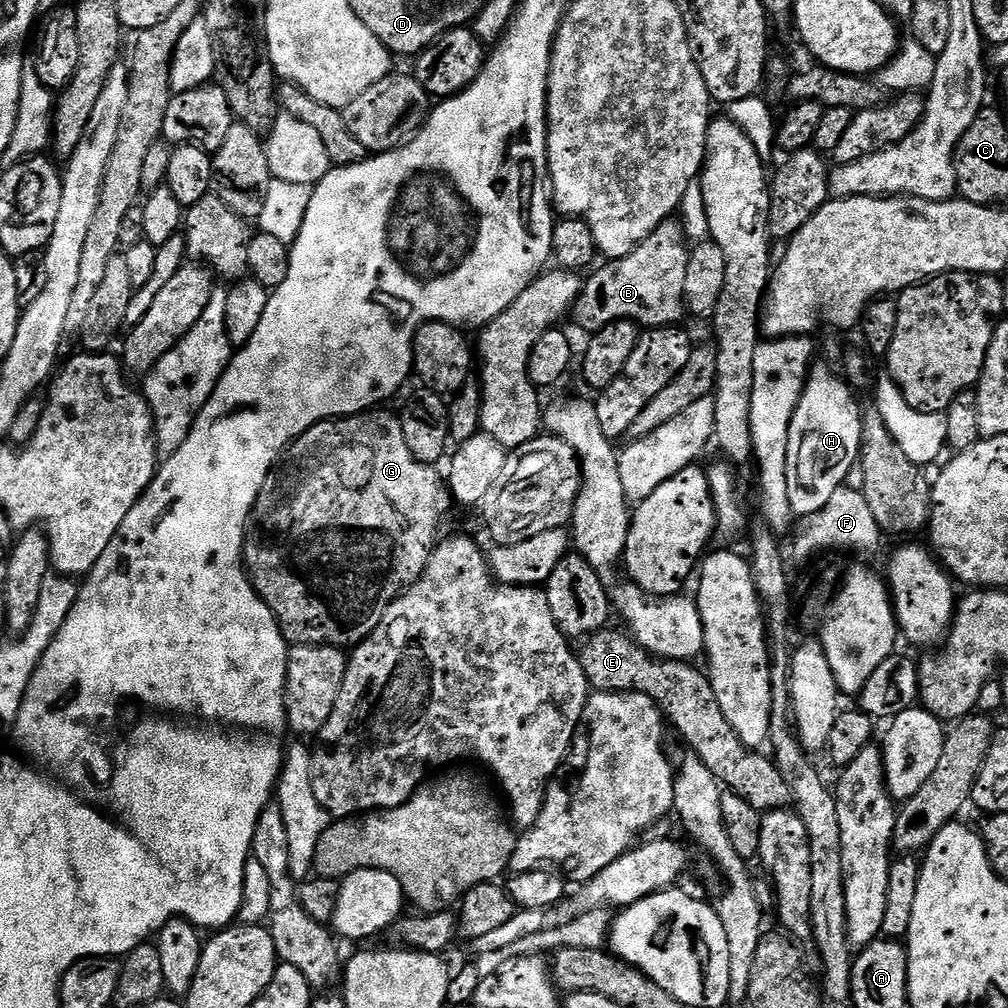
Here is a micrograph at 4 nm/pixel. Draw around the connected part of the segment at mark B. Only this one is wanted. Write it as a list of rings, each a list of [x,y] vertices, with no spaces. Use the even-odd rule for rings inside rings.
[[[663,220],[630,255],[605,263],[605,268],[597,267],[593,276],[583,281],[574,305],[577,322],[588,334],[599,332],[615,320],[631,320],[648,330],[679,325],[686,316],[684,283],[689,251],[681,221]]]

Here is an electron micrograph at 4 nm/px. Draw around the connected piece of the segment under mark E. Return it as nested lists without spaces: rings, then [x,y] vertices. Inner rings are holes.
[[[612,626],[605,627],[599,632],[593,632],[583,641],[583,644],[584,649],[579,649],[578,655],[589,685],[598,692],[646,693],[664,713],[667,723],[671,727],[673,724],[680,731],[685,742],[692,747],[689,748],[691,755],[697,756],[706,766],[706,770],[710,770],[710,774],[714,774],[727,791],[746,798],[746,802],[750,802],[750,806],[754,806],[762,814],[777,808],[788,808],[793,803],[792,790],[786,778],[782,778],[782,774],[776,769],[775,760],[765,753],[764,757],[763,751],[747,748],[742,738],[738,738],[734,726],[726,722],[722,714],[722,706],[718,706],[718,698],[714,694],[707,675],[701,669],[699,672],[695,663],[657,658],[636,643],[627,631],[615,632]]]

